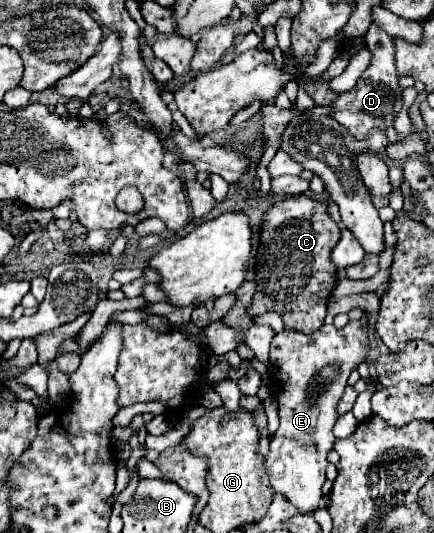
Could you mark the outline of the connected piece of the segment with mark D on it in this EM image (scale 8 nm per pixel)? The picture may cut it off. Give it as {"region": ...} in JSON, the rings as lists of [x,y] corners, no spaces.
{"region":[[[371,24],[365,34],[365,46],[371,50],[373,60],[369,68],[361,74],[357,84],[349,90],[339,94],[331,104],[331,114],[339,124],[343,124],[357,140],[365,140],[369,130],[379,128],[387,130],[393,126],[395,116],[403,108],[403,96],[399,86],[399,74],[395,68],[395,40],[385,34],[383,28],[377,28],[377,24]]]}

